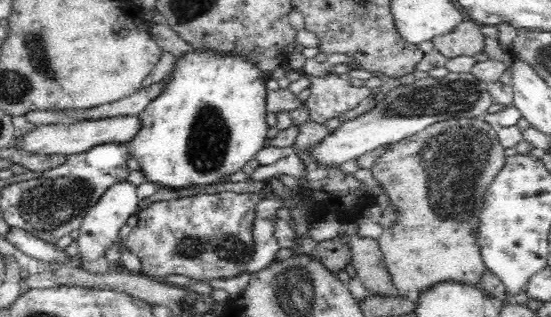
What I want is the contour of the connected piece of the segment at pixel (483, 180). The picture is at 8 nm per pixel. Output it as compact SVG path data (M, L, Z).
M451 118L437 122L422 132L392 144L370 168L373 178L384 189L396 212L396 223L384 229L378 243L388 280L393 286L391 289L397 288L399 296L405 296L409 290L427 292L433 285L447 281L478 286L486 269L475 235L484 204L483 196L507 158L497 131L487 122L475 118Z

